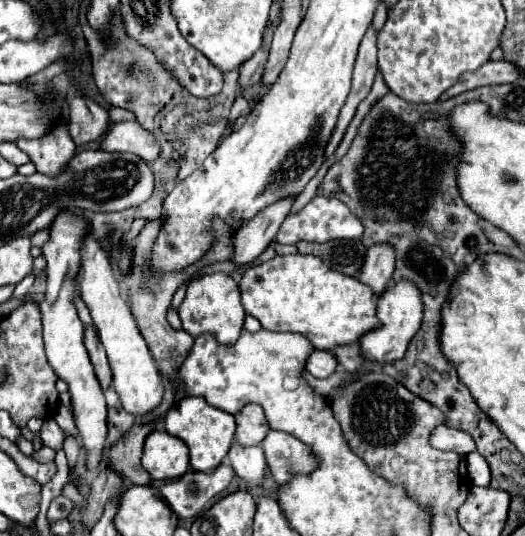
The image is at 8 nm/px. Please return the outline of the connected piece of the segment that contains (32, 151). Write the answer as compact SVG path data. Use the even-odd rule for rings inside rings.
M59 123L41 139L19 139L17 147L25 151L39 173L55 177L75 155L75 145L67 133L67 123Z

